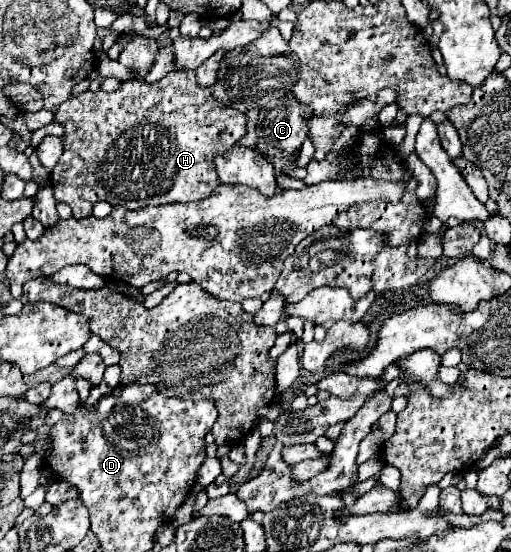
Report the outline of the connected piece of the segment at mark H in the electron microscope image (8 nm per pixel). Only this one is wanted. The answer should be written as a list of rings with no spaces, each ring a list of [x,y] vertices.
[[[169,72],[165,78],[147,84],[145,80],[131,80],[131,82],[123,82],[119,90],[115,92],[83,92],[81,96],[69,98],[67,102],[63,102],[59,106],[59,110],[55,112],[55,122],[61,124],[65,128],[65,134],[61,136],[63,140],[63,154],[57,162],[57,166],[51,170],[51,186],[55,192],[55,200],[57,202],[65,202],[71,206],[73,210],[73,218],[81,220],[91,216],[93,204],[99,200],[109,202],[111,206],[123,206],[123,208],[145,208],[145,206],[159,206],[159,204],[169,204],[169,202],[193,202],[193,200],[201,200],[201,198],[209,198],[209,194],[217,188],[217,174],[215,174],[215,166],[213,166],[213,158],[219,154],[225,154],[243,134],[245,134],[245,114],[239,110],[233,110],[225,104],[221,104],[219,100],[215,100],[211,96],[211,90],[207,86],[199,86],[195,82],[195,72]]]

